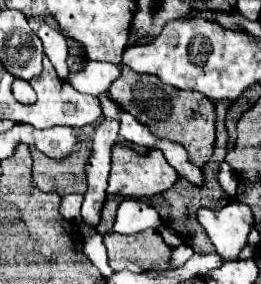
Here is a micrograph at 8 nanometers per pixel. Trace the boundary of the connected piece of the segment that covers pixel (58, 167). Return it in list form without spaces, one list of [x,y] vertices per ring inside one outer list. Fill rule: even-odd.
[[[35,145],[29,147],[33,157],[33,173],[31,181],[39,191],[45,193],[85,193],[87,179],[85,179],[85,163],[89,157],[87,149],[75,149],[65,159],[51,159],[45,157],[35,149]]]

